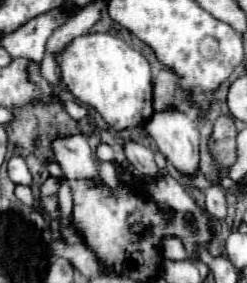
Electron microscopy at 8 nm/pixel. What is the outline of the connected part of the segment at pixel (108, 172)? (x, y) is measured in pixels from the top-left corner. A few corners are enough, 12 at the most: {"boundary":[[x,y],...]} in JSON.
{"boundary":[[102,163],[102,171],[104,183],[112,191],[118,189],[118,175],[112,163]]}

